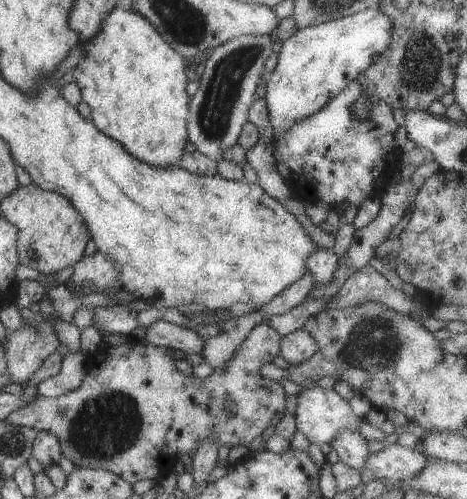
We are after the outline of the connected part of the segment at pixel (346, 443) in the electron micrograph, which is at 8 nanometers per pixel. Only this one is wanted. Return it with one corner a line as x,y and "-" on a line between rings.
345,429
345,431
339,431
339,435
330,444
337,451
341,462
360,472
370,455
367,443
360,429
355,431

